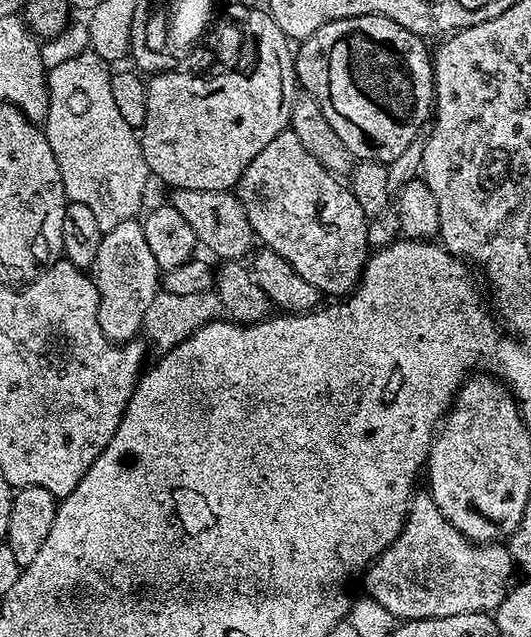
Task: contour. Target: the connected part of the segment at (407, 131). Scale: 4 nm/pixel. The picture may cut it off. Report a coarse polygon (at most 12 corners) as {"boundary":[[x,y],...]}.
{"boundary":[[382,16],[300,41],[298,85],[358,161],[430,123],[422,37]]}

